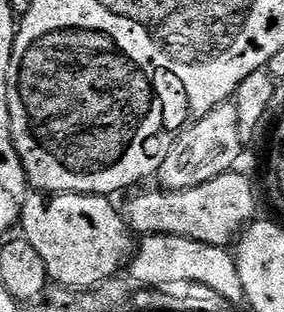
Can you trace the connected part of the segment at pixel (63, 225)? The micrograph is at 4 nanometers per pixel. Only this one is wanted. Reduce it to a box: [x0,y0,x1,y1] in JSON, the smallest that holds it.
[21,194,133,287]

